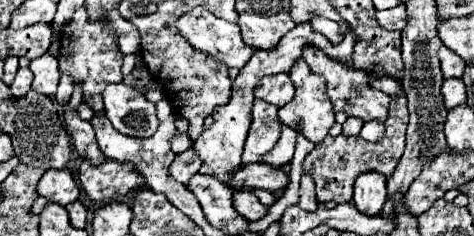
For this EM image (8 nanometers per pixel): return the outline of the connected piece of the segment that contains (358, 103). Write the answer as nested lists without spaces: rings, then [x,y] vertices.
[[[308,46],[304,50],[302,58],[310,66],[312,72],[318,72],[320,76],[324,76],[326,86],[328,86],[328,96],[330,96],[336,112],[344,112],[346,116],[356,116],[356,118],[360,118],[364,122],[370,122],[370,120],[384,122],[386,120],[386,114],[388,114],[388,108],[390,108],[390,96],[376,90],[376,88],[372,88],[368,84],[368,74],[362,74],[362,70],[346,68],[340,62],[328,58],[322,50],[312,48],[312,46]]]

